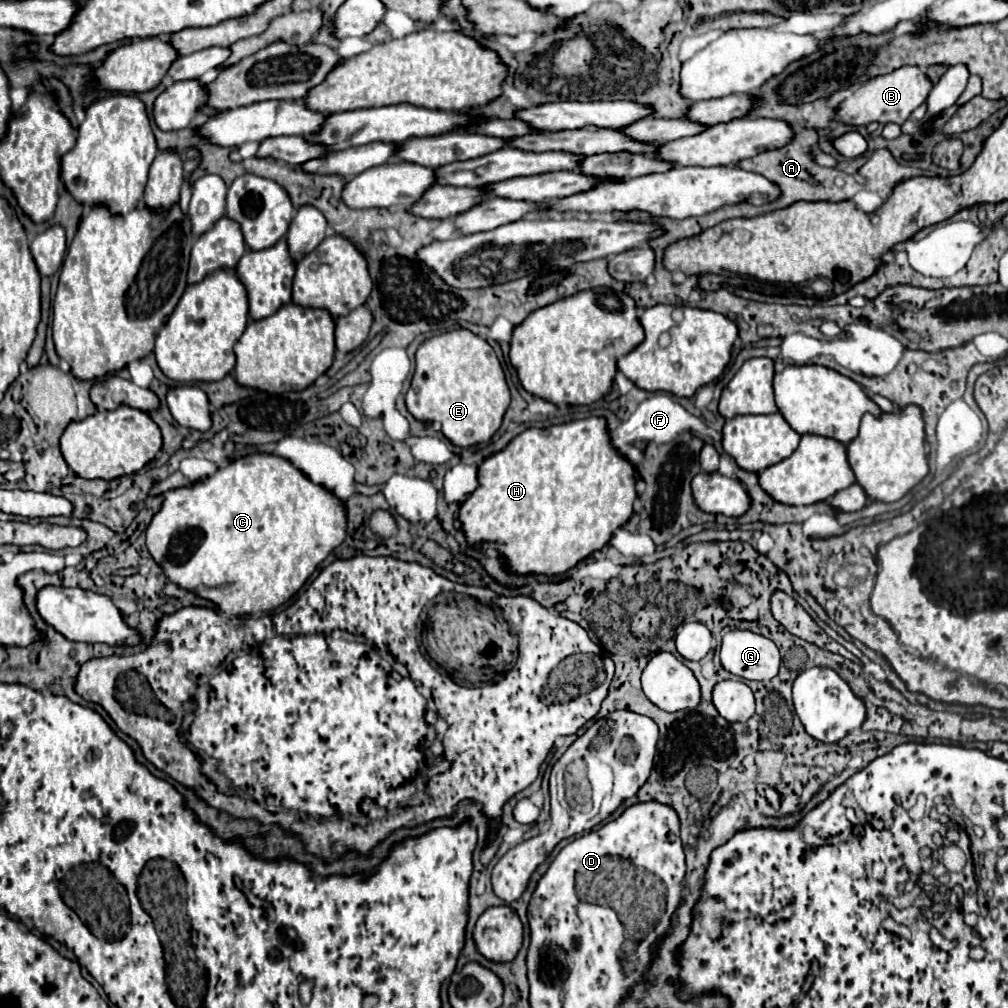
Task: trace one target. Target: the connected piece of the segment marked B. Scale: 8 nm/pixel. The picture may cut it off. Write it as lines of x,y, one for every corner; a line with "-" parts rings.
900,67
888,75
870,79
866,85
856,89
848,99
838,103
836,119
840,123
852,125
852,127
862,127
872,121
902,125
910,117
910,113
924,103
930,89
932,89
930,79
918,67

